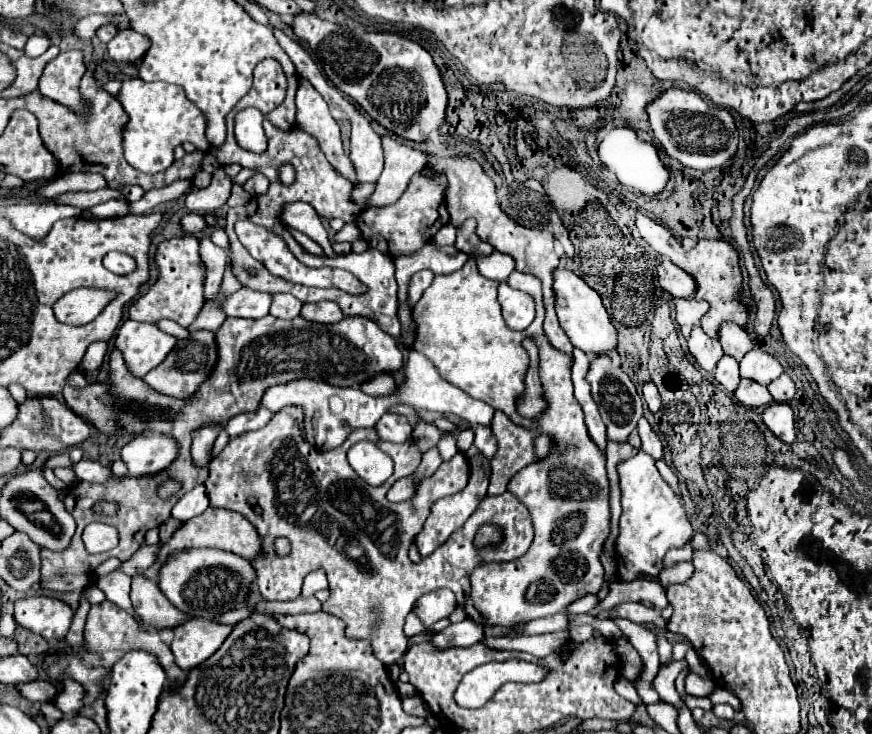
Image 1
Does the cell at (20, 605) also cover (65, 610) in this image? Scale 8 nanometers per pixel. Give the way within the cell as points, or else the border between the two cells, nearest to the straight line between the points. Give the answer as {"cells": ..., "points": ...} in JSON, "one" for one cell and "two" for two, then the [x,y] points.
{"cells":"one","points":[[31,610],[47,623]]}

